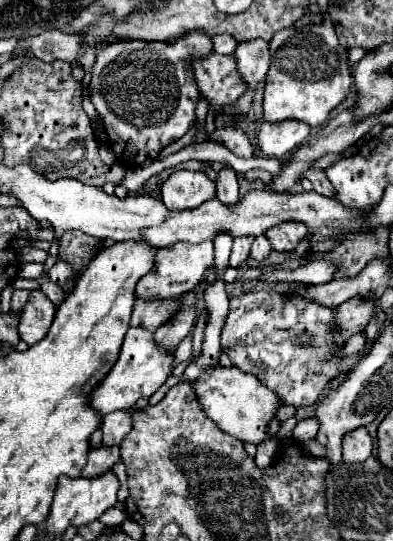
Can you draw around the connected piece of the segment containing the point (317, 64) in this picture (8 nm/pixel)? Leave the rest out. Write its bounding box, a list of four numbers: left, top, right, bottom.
[264,18,352,126]

